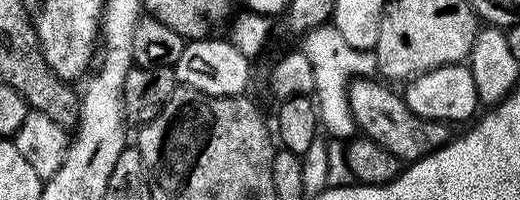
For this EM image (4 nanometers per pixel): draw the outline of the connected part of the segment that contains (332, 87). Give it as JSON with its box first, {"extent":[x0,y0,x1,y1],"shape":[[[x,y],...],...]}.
{"extent":[302,23,377,141],"shape":[[[331,23],[322,24],[303,33],[302,50],[306,58],[310,58],[310,66],[314,66],[314,100],[318,105],[318,124],[324,128],[333,140],[347,141],[357,135],[356,119],[348,105],[348,86],[354,78],[372,78],[377,75],[376,53],[372,50],[352,48],[342,34]]]}

